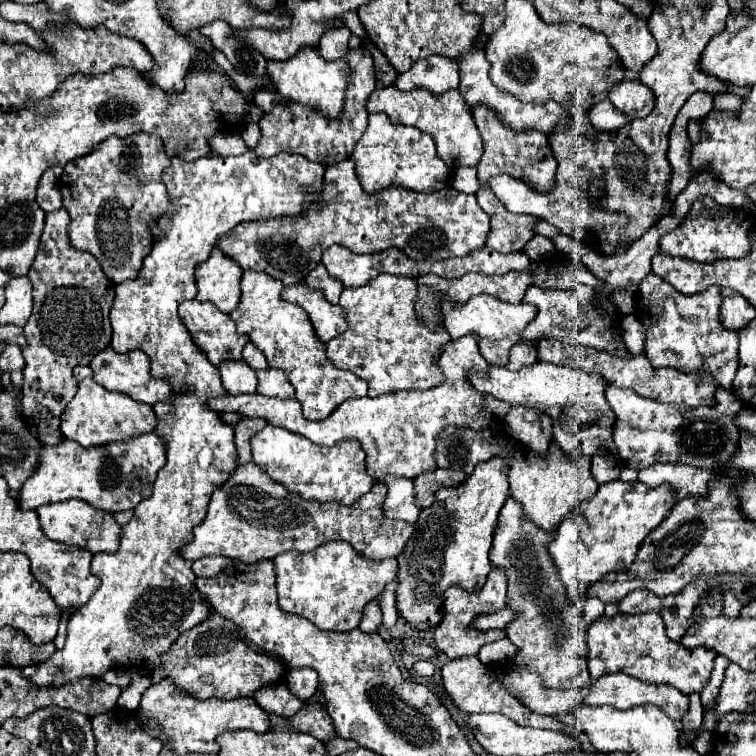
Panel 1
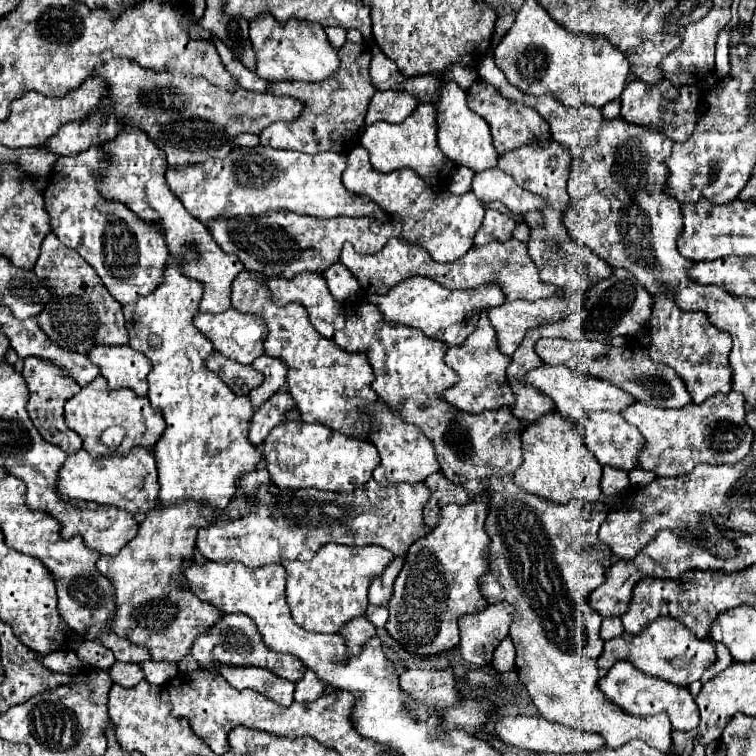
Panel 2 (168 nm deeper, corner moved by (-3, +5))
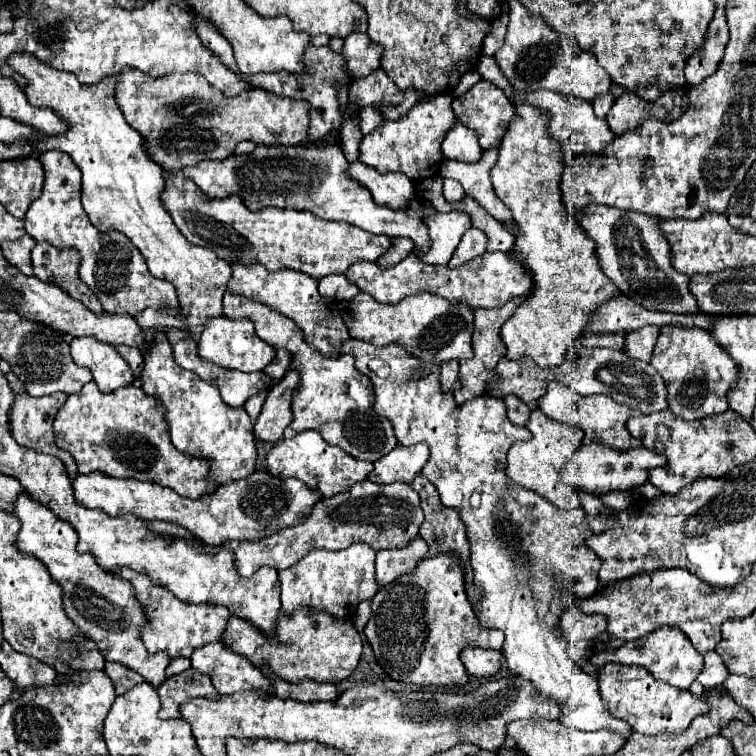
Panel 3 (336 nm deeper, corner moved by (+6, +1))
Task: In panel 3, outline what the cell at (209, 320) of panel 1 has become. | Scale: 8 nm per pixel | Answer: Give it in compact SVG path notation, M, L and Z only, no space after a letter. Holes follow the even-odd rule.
M226 316L212 318L198 340L198 354L204 360L210 360L222 368L240 370L240 372L262 372L276 356L276 350L268 346L264 340L260 340L254 332L254 326L250 320L230 320Z

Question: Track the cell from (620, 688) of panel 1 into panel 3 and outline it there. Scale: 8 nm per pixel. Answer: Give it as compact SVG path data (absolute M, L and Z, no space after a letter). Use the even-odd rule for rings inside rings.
M606 664L600 668L598 676L600 696L612 716L626 720L634 732L640 734L660 734L660 732L680 732L690 726L690 722L710 710L704 696L696 696L690 690L674 688L666 682L656 680L642 666L622 666Z

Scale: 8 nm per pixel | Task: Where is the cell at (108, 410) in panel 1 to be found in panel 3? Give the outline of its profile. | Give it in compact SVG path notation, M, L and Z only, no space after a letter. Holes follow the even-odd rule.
M96 382L84 384L84 388L76 394L70 394L64 406L58 410L54 418L54 434L56 434L56 446L70 452L72 458L76 460L78 474L104 472L112 478L146 480L146 482L172 488L176 494L192 498L192 500L198 500L200 496L212 494L216 490L212 482L206 482L206 476L210 472L210 462L204 456L190 456L190 454L178 452L172 446L168 438L168 424L164 422L164 404L158 398L144 394L140 386L128 384L114 392L104 394L98 390Z

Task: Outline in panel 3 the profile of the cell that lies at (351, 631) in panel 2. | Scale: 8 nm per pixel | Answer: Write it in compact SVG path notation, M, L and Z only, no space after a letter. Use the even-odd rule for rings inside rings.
M296 610L292 616L280 612L276 638L264 638L256 626L248 626L242 618L230 618L222 642L256 666L268 662L272 672L286 682L310 678L316 682L338 684L354 672L362 654L362 640L350 618L334 620L330 614L312 614L312 610Z

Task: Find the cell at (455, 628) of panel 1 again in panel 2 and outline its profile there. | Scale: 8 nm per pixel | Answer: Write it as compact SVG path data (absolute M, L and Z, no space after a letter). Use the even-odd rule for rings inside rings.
M509 602L489 604L477 614L465 614L459 618L459 654L471 664L489 664L493 650L509 634L515 608Z

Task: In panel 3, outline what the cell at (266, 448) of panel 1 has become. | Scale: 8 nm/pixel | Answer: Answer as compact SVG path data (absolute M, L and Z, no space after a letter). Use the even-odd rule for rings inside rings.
M306 430L306 432L296 434L290 440L282 440L280 444L276 444L266 456L266 466L274 476L280 476L280 478L292 476L292 478L302 480L310 488L320 490L326 496L336 496L338 492L346 492L356 482L366 480L374 464L356 460L344 450L328 444L316 430Z

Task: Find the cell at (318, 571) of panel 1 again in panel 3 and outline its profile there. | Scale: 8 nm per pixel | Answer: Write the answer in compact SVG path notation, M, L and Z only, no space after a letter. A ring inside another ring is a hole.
M352 544L338 552L312 550L292 568L278 572L282 584L282 610L292 614L296 608L308 606L312 610L324 610L334 618L352 618L356 606L362 600L370 600L380 590L380 586L376 586L374 558L376 552L368 544Z

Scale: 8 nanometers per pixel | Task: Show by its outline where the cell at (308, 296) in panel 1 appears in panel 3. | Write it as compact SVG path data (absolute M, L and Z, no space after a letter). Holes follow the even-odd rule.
M240 262L232 264L232 278L228 282L228 292L246 296L250 300L262 302L266 306L276 308L286 318L290 318L304 334L304 340L314 346L322 356L336 358L340 356L340 346L350 338L340 312L336 308L336 302L326 300L318 292L318 282L306 274L300 274L296 270L276 270L270 272L268 268L256 264L256 266L244 266Z

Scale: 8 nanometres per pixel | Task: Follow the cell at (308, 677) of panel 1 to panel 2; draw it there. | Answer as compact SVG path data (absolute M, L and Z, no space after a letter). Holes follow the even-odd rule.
M305 670L303 678L295 684L295 700L297 702L307 702L307 700L315 700L325 692L325 684L319 682L319 678L315 676L313 670Z

